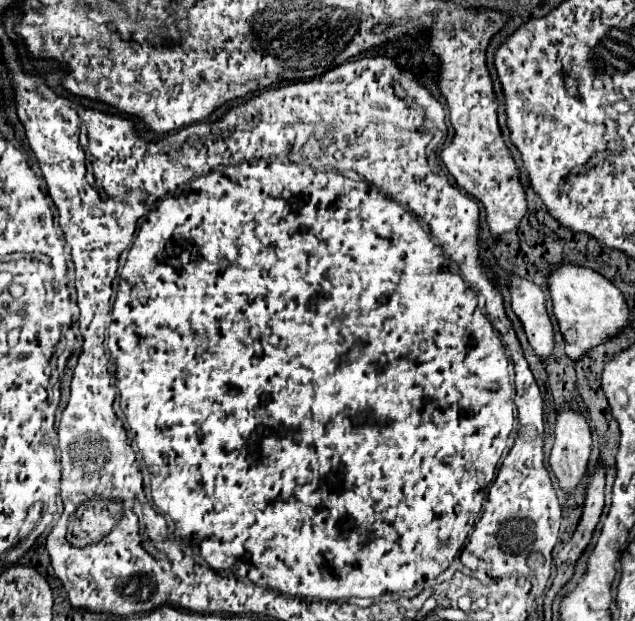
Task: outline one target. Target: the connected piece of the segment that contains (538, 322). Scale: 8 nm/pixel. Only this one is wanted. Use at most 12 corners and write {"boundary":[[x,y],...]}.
{"boundary":[[508,276],[512,310],[546,362],[554,342],[544,292]]}

